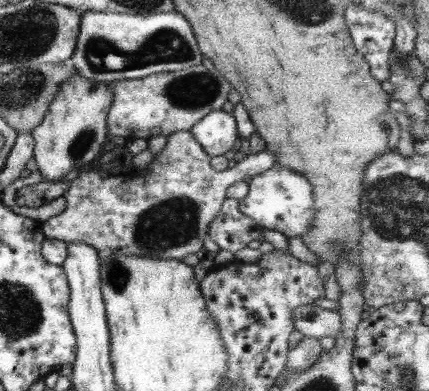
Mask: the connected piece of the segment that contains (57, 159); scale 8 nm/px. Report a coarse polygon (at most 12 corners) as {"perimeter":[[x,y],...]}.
{"perimeter":[[79,72],[32,130],[47,182],[89,164],[111,139],[111,83]]}

